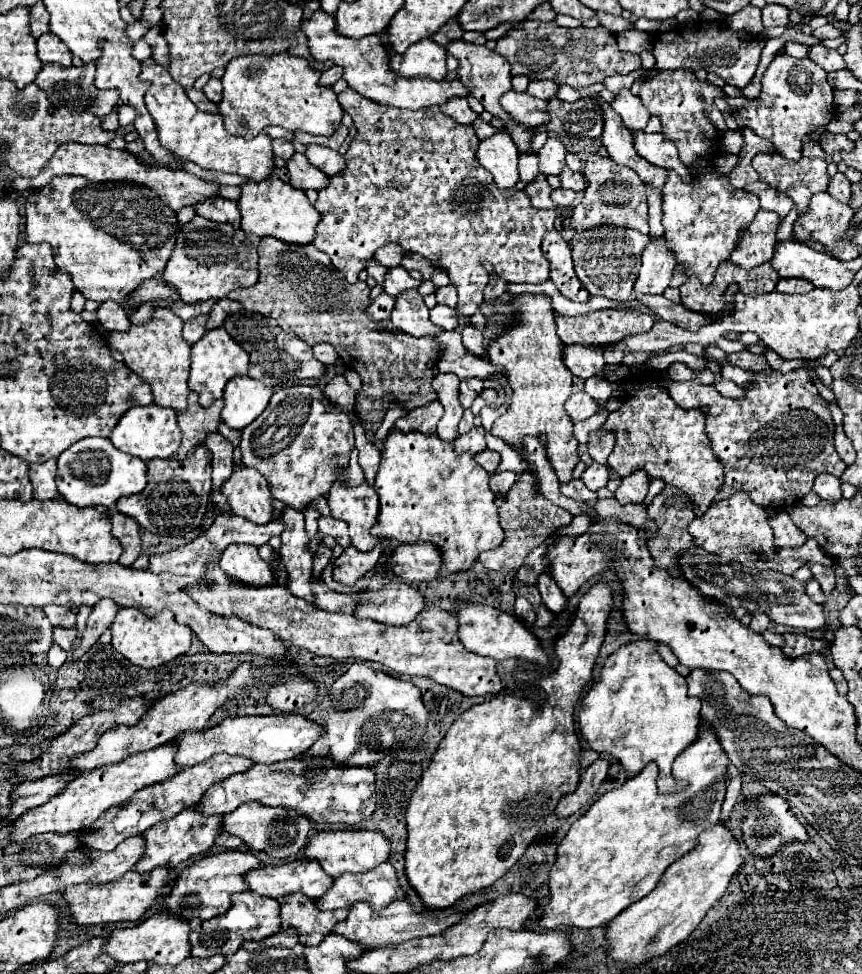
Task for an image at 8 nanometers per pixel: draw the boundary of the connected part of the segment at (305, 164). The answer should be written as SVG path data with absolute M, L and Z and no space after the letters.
M294 154L294 158L288 160L286 168L290 174L290 184L298 190L322 190L328 186L328 176L312 166L304 154Z

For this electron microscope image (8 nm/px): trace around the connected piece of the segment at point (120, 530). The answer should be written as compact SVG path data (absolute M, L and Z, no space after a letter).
M110 508L108 510L110 518L112 518L112 534L122 542L124 554L122 554L122 564L124 566L132 566L134 560L140 556L142 552L142 540L140 540L140 526L136 524L136 520L128 518L126 514L120 514L118 510Z

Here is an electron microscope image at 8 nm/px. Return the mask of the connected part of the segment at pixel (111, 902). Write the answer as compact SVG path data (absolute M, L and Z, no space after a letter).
M156 868L150 874L136 874L134 870L130 870L122 878L108 882L108 884L68 886L62 892L62 900L68 906L72 922L80 924L80 926L136 922L154 904L154 898L158 898L162 894L162 890L168 882L170 882L170 868Z

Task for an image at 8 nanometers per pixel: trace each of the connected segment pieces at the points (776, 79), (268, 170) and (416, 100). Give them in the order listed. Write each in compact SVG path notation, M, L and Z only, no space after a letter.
M790 54L776 56L762 76L762 92L756 100L738 108L738 116L746 128L754 130L760 138L766 138L774 144L776 152L788 160L802 158L802 138L820 130L826 134L822 126L826 126L834 116L832 104L832 88L826 82L826 72L814 64L810 58L798 60Z
M152 58L142 62L140 78L152 82L150 90L146 92L146 108L156 122L158 140L164 148L168 148L174 154L180 154L180 158L190 160L204 170L240 174L254 182L260 182L272 174L274 152L272 152L272 138L266 132L258 134L252 140L228 134L224 130L220 112L210 114L198 110L186 96L184 88L172 78L168 68L156 64Z
M322 10L314 12L310 20L302 22L302 30L308 36L308 46L312 52L312 58L324 62L332 60L334 64L344 68L344 80L352 90L362 94L364 98L378 102L378 104L388 104L394 108L406 108L406 110L420 110L428 106L438 106L442 102L448 102L450 98L468 98L470 90L464 86L458 78L456 80L432 80L424 76L416 78L406 78L398 76L390 70L390 58L386 54L386 48L380 40L380 36L368 36L368 38L344 38L342 34L334 32L334 16L324 14Z

